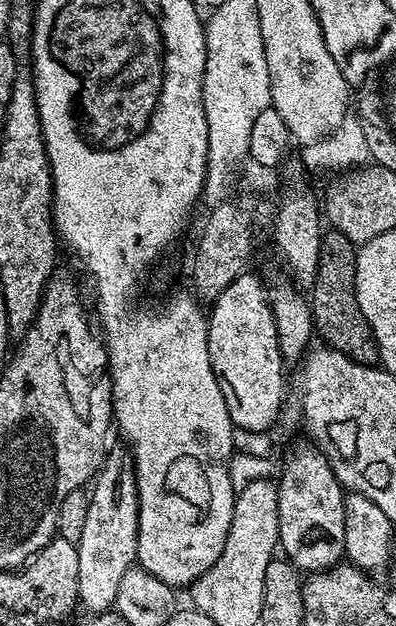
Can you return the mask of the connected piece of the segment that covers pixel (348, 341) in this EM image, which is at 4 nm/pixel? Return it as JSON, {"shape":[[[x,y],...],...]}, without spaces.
{"shape":[[[337,231],[325,232],[320,239],[318,271],[310,290],[314,333],[325,346],[337,349],[360,365],[376,365],[380,360],[380,346],[376,344],[370,323],[358,307],[356,294],[356,251],[358,245]]]}

